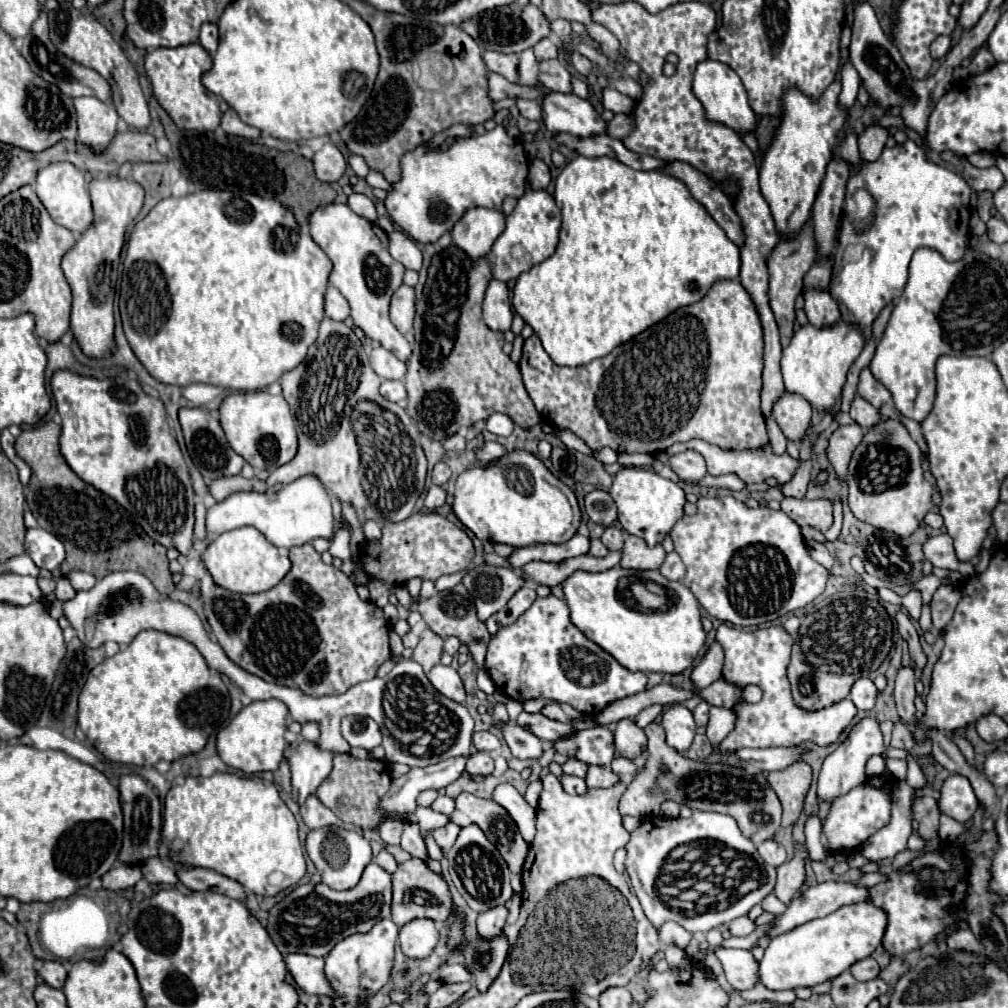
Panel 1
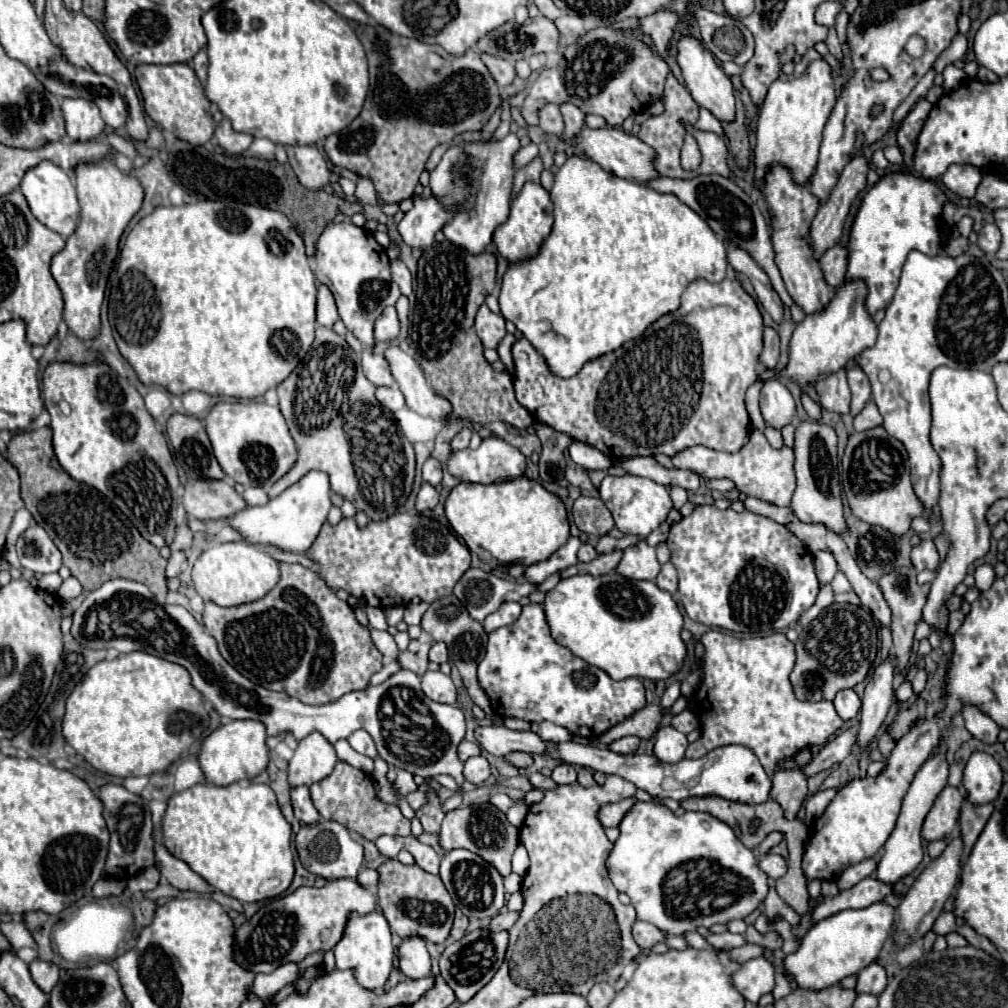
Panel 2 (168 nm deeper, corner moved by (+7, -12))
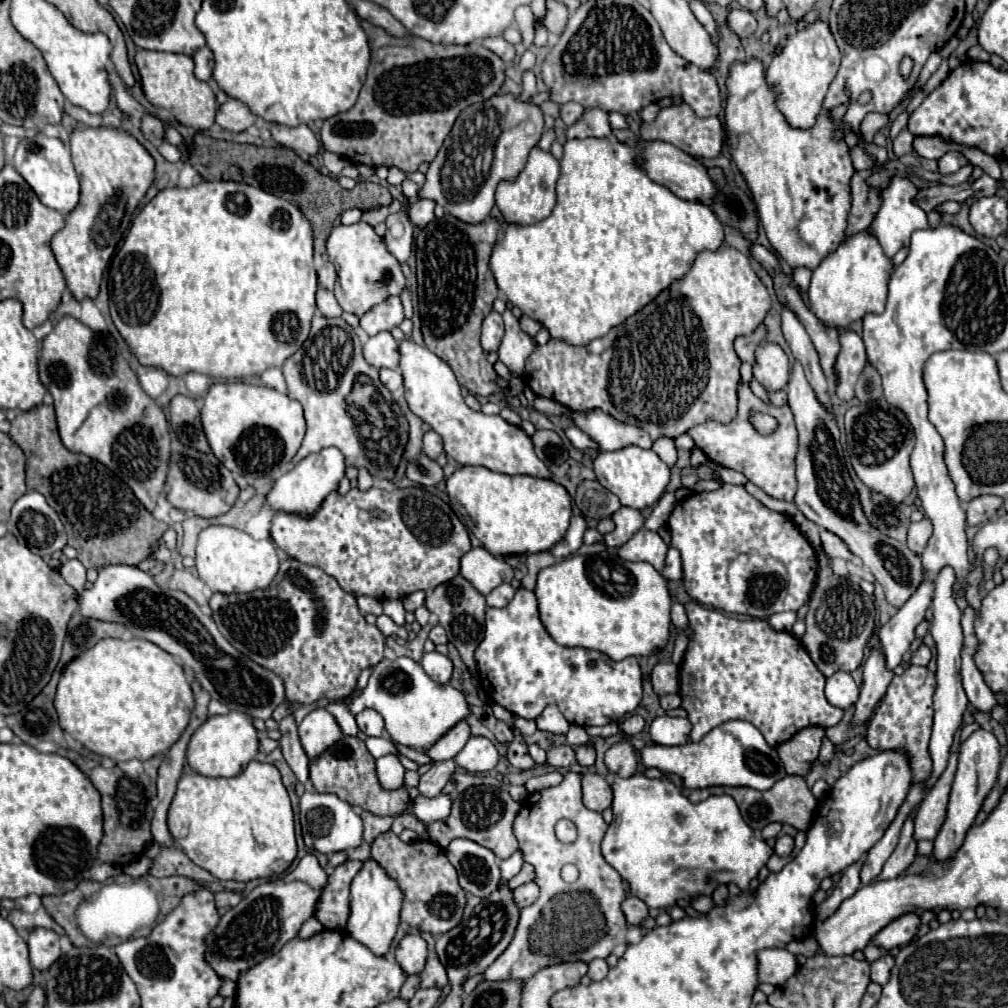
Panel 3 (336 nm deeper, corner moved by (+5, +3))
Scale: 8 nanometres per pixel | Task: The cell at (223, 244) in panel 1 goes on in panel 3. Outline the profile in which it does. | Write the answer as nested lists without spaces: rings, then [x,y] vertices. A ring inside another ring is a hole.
[[[201,182],[193,188],[165,188],[161,190],[133,220],[129,234],[121,246],[121,250],[115,256],[117,268],[109,270],[111,276],[111,304],[113,304],[113,322],[127,342],[131,354],[143,364],[153,368],[163,368],[171,376],[183,376],[187,372],[201,372],[211,378],[249,378],[259,376],[267,368],[281,368],[285,360],[295,354],[303,342],[309,336],[311,318],[316,311],[316,292],[318,288],[318,277],[313,268],[313,236],[311,236],[311,224],[301,214],[301,210],[283,200],[277,198],[261,188],[239,184],[239,182]]]

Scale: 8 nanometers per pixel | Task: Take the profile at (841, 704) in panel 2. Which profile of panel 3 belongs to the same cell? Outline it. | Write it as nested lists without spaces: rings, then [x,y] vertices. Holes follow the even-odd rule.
[[[835,672],[831,678],[827,678],[825,686],[827,700],[837,708],[849,708],[859,698],[859,686],[847,672]]]

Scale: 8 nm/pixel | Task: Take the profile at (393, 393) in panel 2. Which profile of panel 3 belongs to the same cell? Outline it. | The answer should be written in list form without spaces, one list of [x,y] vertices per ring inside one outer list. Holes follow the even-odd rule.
[[[383,368],[383,370],[379,370],[379,374],[381,374],[381,382],[383,382],[383,386],[387,386],[387,390],[395,392],[403,386],[403,376],[399,370],[385,370]]]

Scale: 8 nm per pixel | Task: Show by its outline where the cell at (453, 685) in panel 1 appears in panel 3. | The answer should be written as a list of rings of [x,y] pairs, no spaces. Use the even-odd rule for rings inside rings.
[[[427,652],[421,658],[421,666],[427,672],[427,676],[439,684],[447,684],[453,672],[453,664],[447,656],[439,654],[439,652]]]

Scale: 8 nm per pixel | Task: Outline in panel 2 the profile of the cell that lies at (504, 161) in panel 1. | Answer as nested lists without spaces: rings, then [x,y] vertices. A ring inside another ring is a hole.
[[[413,197],[413,209],[405,213],[403,221],[397,225],[403,241],[409,247],[431,247],[435,241],[435,233],[443,229],[445,219],[449,219],[447,211],[441,211],[437,199],[421,199]]]

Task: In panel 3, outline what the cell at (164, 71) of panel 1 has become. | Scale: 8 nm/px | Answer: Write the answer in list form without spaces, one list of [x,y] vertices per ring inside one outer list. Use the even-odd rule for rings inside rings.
[[[137,50],[135,64],[141,74],[141,84],[147,100],[171,112],[171,116],[195,130],[209,130],[215,122],[217,100],[213,90],[207,82],[197,80],[193,74],[193,58],[185,54],[171,54],[171,52],[153,52],[153,50]]]

